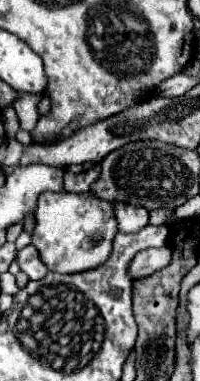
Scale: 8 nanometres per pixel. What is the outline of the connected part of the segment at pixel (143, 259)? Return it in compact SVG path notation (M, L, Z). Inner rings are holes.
M169 246L141 250L141 252L137 252L135 258L131 260L129 276L131 276L133 280L145 278L145 276L157 272L159 268L165 268L165 264L169 264L169 256L171 256L171 248L169 248Z

